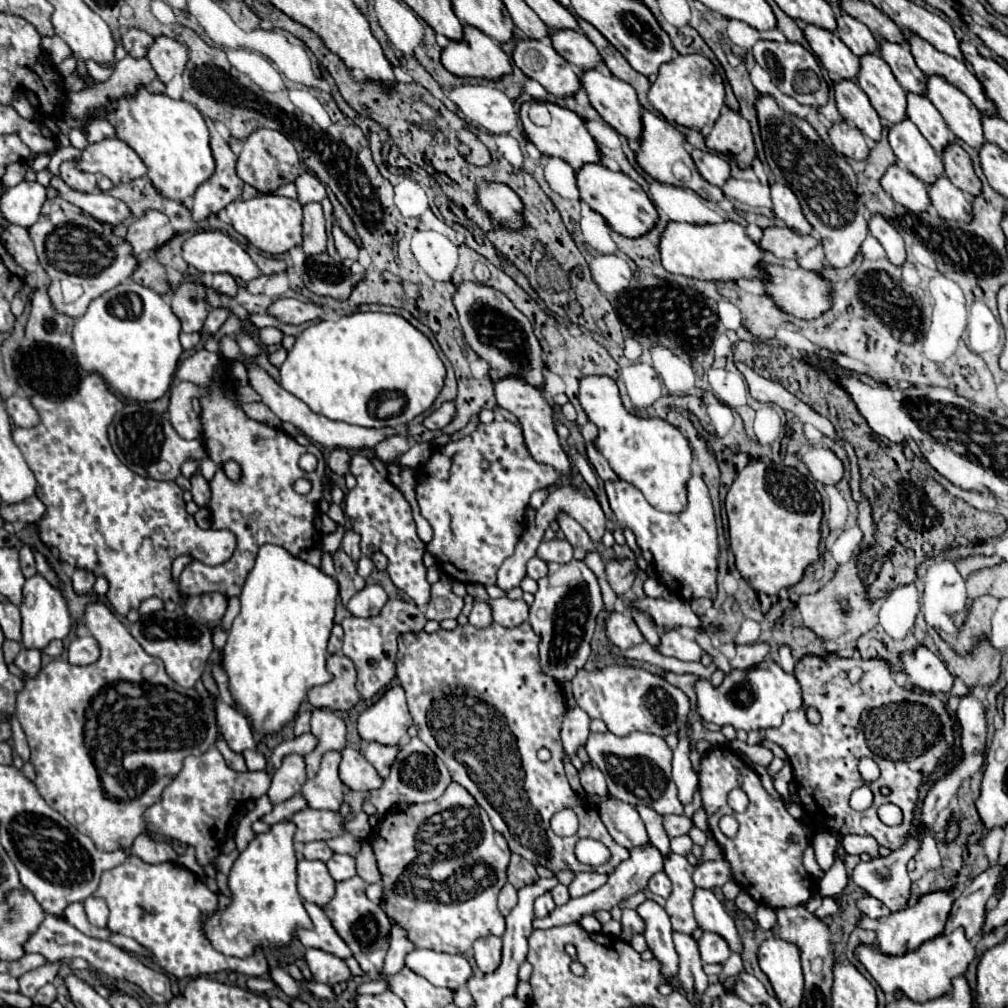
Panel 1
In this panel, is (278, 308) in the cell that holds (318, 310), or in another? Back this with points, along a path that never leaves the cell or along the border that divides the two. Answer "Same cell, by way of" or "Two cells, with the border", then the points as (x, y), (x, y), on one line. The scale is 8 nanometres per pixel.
Same cell, by way of (304, 316)

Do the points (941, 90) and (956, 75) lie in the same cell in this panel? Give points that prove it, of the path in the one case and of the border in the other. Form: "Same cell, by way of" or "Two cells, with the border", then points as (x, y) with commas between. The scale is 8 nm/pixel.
Two cells, with the border (926, 76), (938, 75), (945, 77), (951, 85), (955, 85), (957, 89), (965, 93), (981, 112)

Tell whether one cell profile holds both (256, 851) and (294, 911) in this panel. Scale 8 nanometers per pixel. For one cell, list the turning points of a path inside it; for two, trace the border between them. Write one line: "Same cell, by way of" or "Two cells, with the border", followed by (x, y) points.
Same cell, by way of (270, 873)

